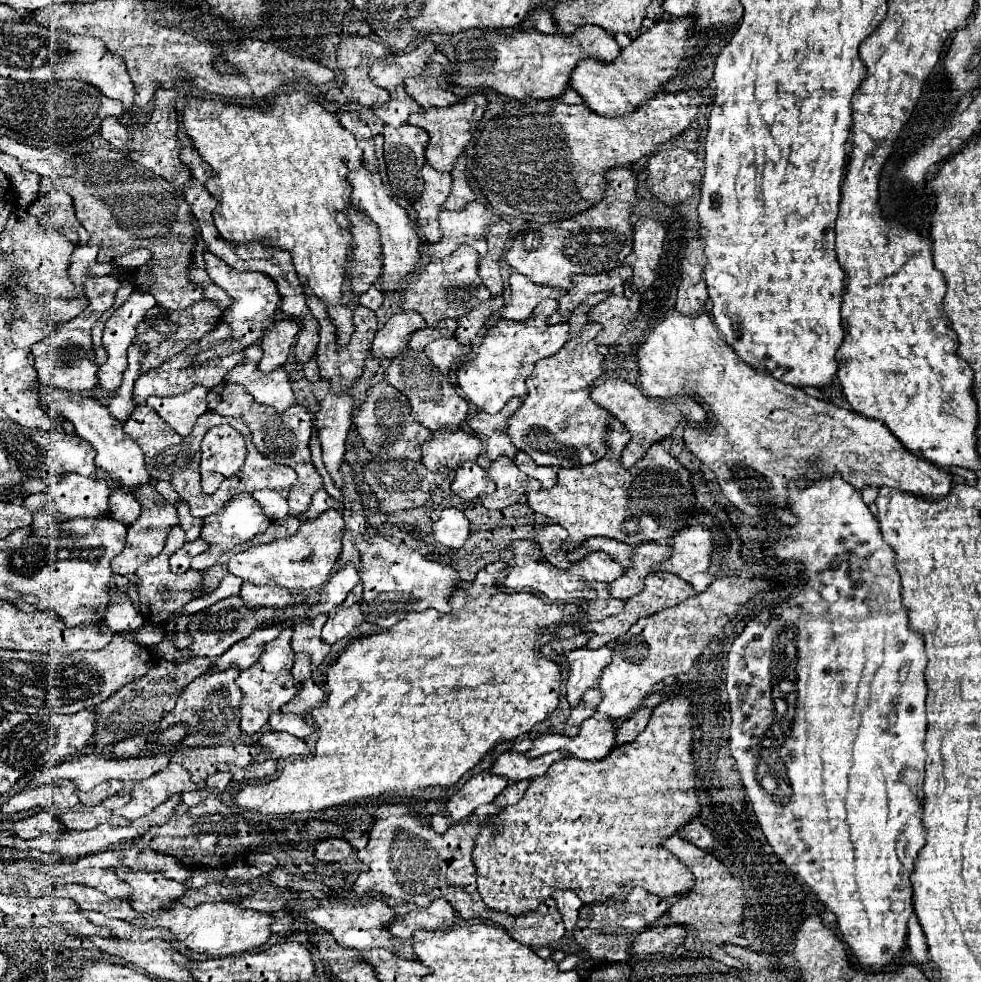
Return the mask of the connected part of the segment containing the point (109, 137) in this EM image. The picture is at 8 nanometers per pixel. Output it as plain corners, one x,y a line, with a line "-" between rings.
107,116
101,123
100,133
115,149
120,150
128,140
128,129
114,116

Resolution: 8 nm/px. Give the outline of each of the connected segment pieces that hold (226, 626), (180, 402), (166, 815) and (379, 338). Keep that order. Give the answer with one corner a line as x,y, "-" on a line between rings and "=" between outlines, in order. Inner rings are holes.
231,596
231,598
225,598
225,600
219,600
217,604
193,614
193,620
189,622
187,626
187,634
191,636
193,644
185,650
179,650
175,646
175,638
163,638
159,644
157,644
157,652
163,660
167,662
175,662
175,664
181,664
181,662
189,662
197,656
207,656
207,658
217,658
221,656
225,650
229,650
235,642
247,638
255,628
259,628
265,620
269,620
273,616
271,610
261,610
259,614
253,614
239,596
=
195,386
177,396
151,396
145,404
153,408
179,436
187,436
195,420
207,412
207,394
207,388
=
171,796
165,804
161,804
161,806
157,806
153,812
151,812
151,816
147,816
147,826
157,826
157,824
165,824
169,818
171,818
171,814
173,814
173,808
179,804
179,796
=
395,312
385,326
377,330
371,348
377,356
393,358
405,346
405,338
423,326
425,320
417,312

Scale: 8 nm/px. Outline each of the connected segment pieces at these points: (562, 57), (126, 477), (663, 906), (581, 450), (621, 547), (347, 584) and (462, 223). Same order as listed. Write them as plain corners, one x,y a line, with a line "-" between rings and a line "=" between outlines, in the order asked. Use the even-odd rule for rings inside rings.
581,26
575,34
541,34
541,32
513,32
499,34
497,30
487,32
483,38
463,38
455,46
457,62
449,82
469,88
491,88
509,98
557,98
567,86
575,64
587,56
611,62
617,58
621,48
609,32
599,26
=
39,384
37,386
39,390
39,396
41,400
47,402
47,406
53,410
53,412
59,412
63,418
67,418
69,422
73,422
75,426
75,434
83,440
87,440
93,450
97,452
97,458
95,458
95,466
101,470
101,474
113,482
117,482
127,494
131,494
133,498
137,498
137,490
139,486
143,484
153,484
153,478
151,474
147,474
145,470
145,462
143,462
143,452
139,450
139,446
127,438
127,434
123,432
123,426
121,422
117,422
107,406
99,404
97,400
93,398
87,398
87,396
81,396
81,394
69,394
65,390
59,390
59,388
51,388
51,386
43,386
=
633,888
623,900
609,898
605,902
585,904
579,910
577,918
577,942
582,951
587,952
589,960
593,962
623,962
629,960
629,946
633,942
633,936
639,930
645,930
651,926
663,912
667,912
667,902
655,894
649,894
643,888
-
637,928
637,932
633,932
=
587,323
557,354
539,360
527,378
529,392
521,408
509,418
507,436
515,448
529,454
539,466
587,466
599,460
607,450
605,436
611,414
589,398
595,380
603,374
603,356
597,352
594,340
601,330
600,324
=
589,538
585,544
579,544
573,552
567,554
567,560
569,562
575,562
575,560
581,560
583,556
591,554
591,552
607,552
619,566
623,568
629,568
629,562
631,562
631,548
627,544
621,544
617,540
609,540
609,538
=
347,564
343,566
341,570
337,570
329,582
323,586
323,592
321,592
321,598
315,606
311,606
311,610
305,614
305,616
315,616
315,614
329,614
335,606
339,606
345,596
351,592
351,588
359,582
359,574
355,570
353,564
=
471,202
459,212
441,210
439,228
443,238
437,244
429,246
429,258
431,260
443,258
451,254
459,244
467,244
475,248
479,256
485,256
487,254
485,228
497,220
499,216
495,216
491,210
487,210
479,202

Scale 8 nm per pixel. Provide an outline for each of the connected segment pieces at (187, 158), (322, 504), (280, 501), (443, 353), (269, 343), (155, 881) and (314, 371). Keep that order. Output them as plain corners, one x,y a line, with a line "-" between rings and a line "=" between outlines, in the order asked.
181,146
181,160
187,164
193,178
197,178
201,184
207,182
207,178
211,176
211,168
191,146
=
317,490
311,498
311,506
309,506
307,514
299,514
299,522
311,522
311,518
317,518
323,510
329,510
329,508
331,508
331,504
329,504
327,492
=
259,490
253,492
253,498
259,502
261,510
265,510
265,514
271,520
279,520
285,518
289,514
289,506
283,494
275,492
275,490
=
449,336
449,338
437,338
431,340
425,346
425,354
431,358
431,362
443,370
443,372
451,372
457,364
461,364
463,360
467,360
471,356
471,346
469,344
461,344
457,338
=
275,320
273,326
261,336
261,350
263,358
259,360
261,372
271,372
285,364
299,326
293,320
=
131,870
127,872
125,882
133,888
129,904
141,912
155,912
161,906
167,906
179,900
185,892
185,884
167,880
161,872
147,872
147,870
=
315,354
307,360
307,366
303,366
305,378
313,382
313,392
321,404
321,410
317,412
317,430
319,430
319,440
321,440
321,448
323,448
323,462
327,472
331,474
333,482
337,488
343,486
343,478
339,474
339,464
343,462
343,454
345,454
345,440
347,440
347,432
351,428
351,410
353,410
353,390
351,394
331,394
331,386
327,386
327,382
323,382
319,378
319,366
315,362

